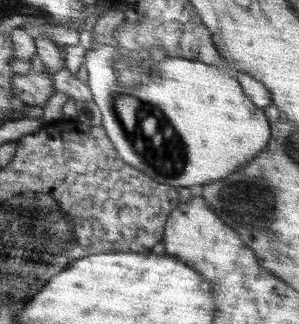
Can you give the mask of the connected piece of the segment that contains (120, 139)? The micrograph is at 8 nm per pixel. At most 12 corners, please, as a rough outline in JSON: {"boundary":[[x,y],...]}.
{"boundary":[[86,47],[87,85],[124,163],[176,190],[270,140],[231,75],[140,55],[118,81]]}

